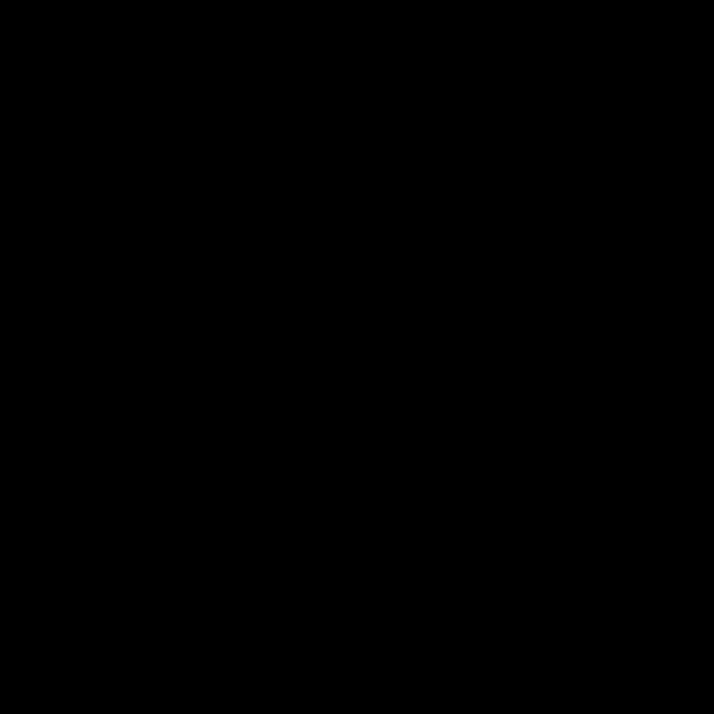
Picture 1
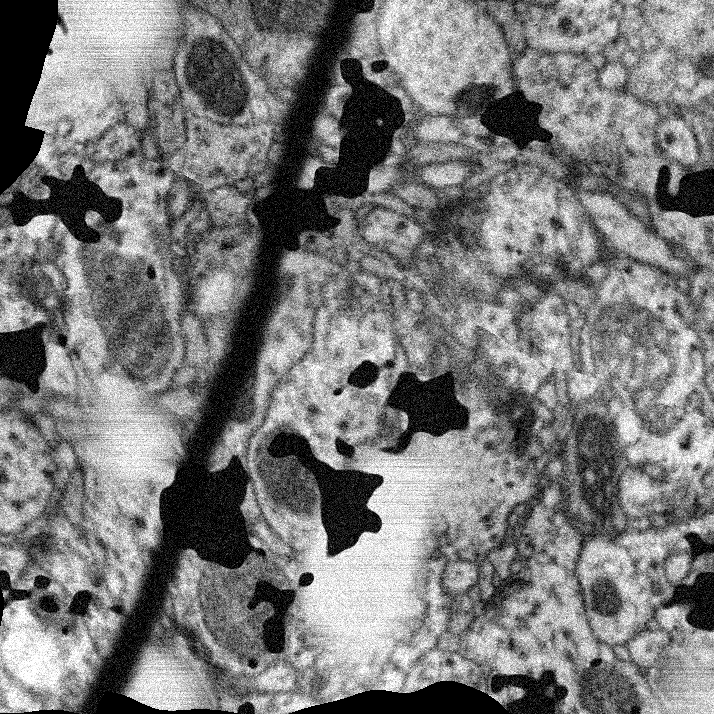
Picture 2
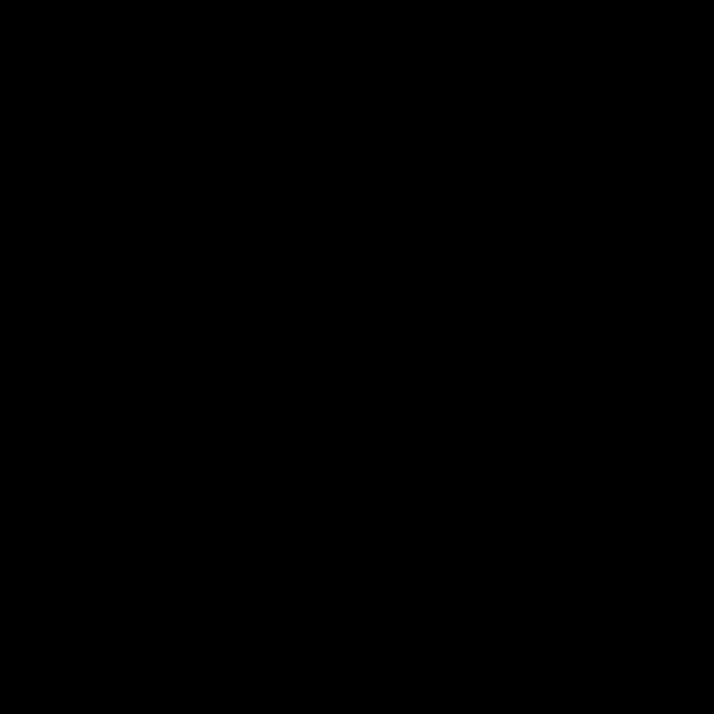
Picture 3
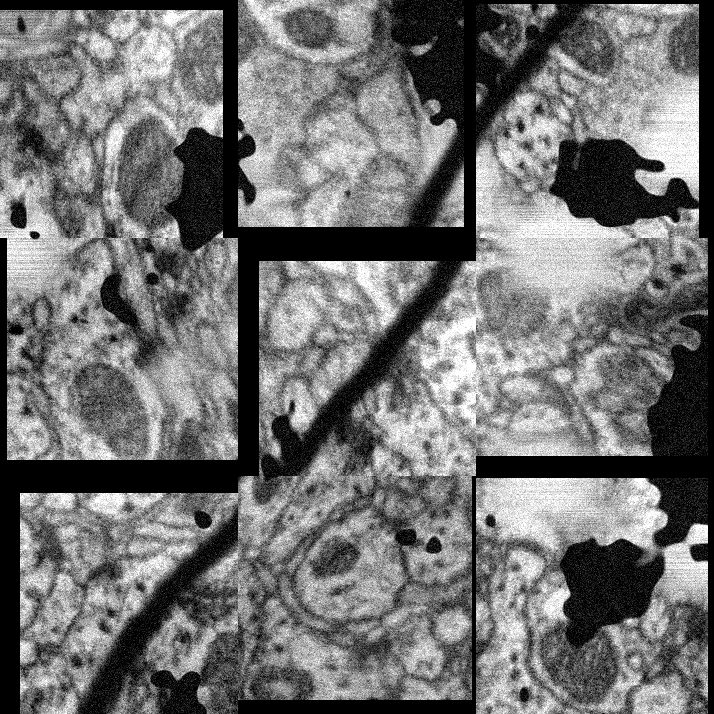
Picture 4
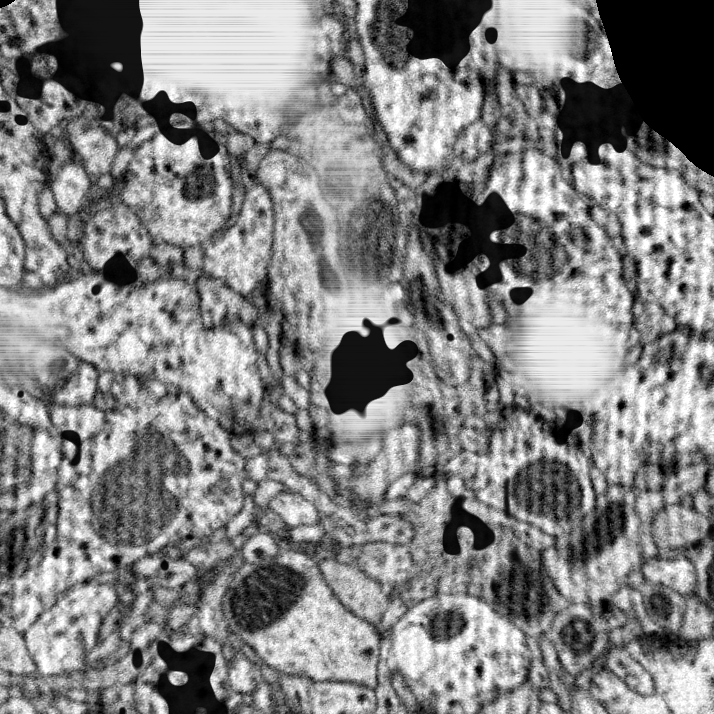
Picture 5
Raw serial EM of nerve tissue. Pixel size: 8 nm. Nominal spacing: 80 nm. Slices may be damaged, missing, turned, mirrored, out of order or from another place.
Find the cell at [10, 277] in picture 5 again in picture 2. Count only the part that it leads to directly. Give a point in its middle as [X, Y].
[623, 581]

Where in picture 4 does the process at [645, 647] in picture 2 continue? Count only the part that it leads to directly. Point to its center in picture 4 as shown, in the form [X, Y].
[660, 707]

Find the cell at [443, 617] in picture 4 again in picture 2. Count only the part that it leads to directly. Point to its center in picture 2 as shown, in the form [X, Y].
[458, 576]

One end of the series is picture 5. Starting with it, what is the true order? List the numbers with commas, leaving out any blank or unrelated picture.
5, 4, 2

